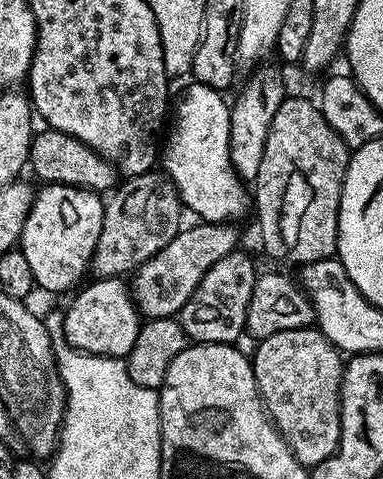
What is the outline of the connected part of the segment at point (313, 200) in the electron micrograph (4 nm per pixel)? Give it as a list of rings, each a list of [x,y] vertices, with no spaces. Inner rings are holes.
[[[284,98],[277,109],[277,117],[273,117],[273,125],[269,125],[265,157],[261,157],[261,169],[253,180],[253,211],[259,214],[263,247],[273,258],[302,265],[329,259],[336,254],[339,246],[339,202],[348,158],[347,143],[327,124],[322,111],[312,100],[310,103],[307,99]]]

